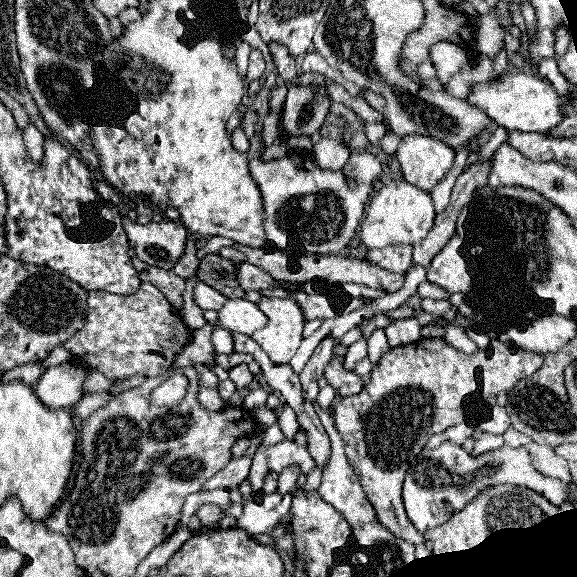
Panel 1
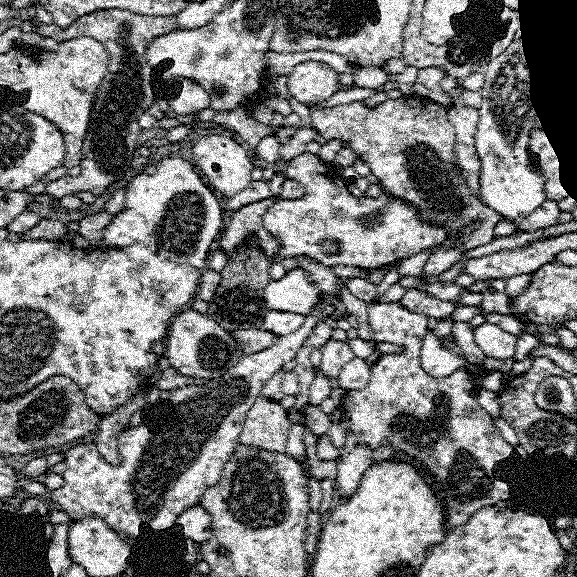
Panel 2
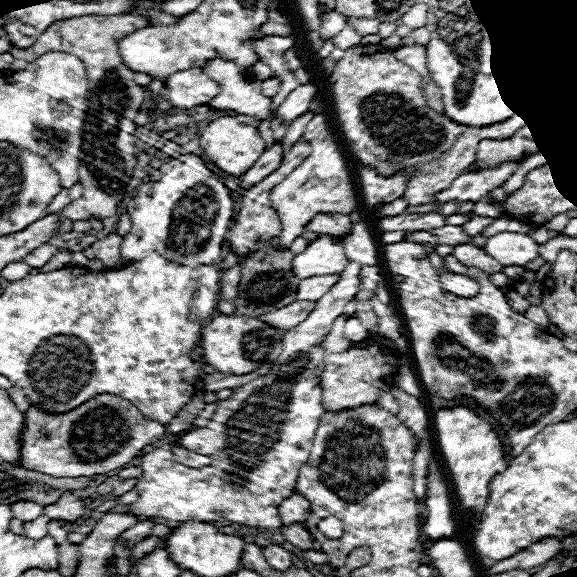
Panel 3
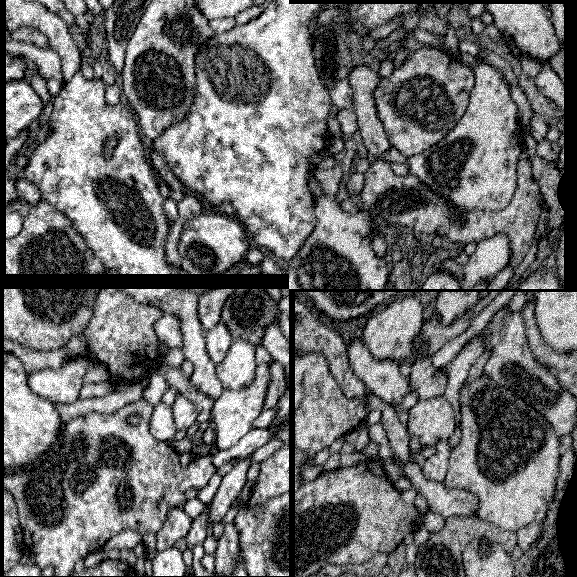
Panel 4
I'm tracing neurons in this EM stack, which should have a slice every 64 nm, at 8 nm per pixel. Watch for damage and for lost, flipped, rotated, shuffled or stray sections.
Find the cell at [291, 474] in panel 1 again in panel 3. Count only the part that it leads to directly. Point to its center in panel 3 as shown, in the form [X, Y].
[450, 234]

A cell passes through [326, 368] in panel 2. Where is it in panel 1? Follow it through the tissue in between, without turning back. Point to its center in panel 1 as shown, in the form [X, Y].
[240, 373]

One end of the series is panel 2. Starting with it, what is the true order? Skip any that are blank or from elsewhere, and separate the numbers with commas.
2, 3, 4, 1

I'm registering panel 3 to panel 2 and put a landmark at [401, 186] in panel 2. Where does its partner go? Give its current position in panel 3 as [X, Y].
[362, 137]

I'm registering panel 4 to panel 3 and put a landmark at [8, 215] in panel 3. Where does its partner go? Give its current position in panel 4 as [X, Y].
[399, 104]

